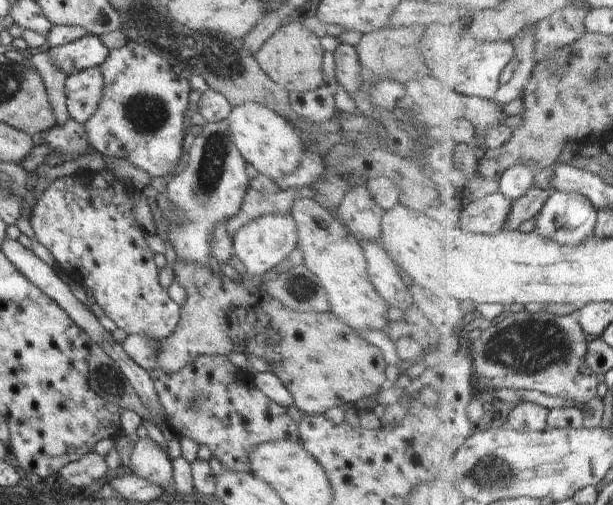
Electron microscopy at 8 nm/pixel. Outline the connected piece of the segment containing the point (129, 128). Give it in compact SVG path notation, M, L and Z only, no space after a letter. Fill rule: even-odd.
M131 39L124 47L111 50L109 58L100 65L105 86L95 114L84 124L91 147L109 157L126 159L153 177L174 173L183 160L184 113L191 105L188 101L190 82L146 45Z

